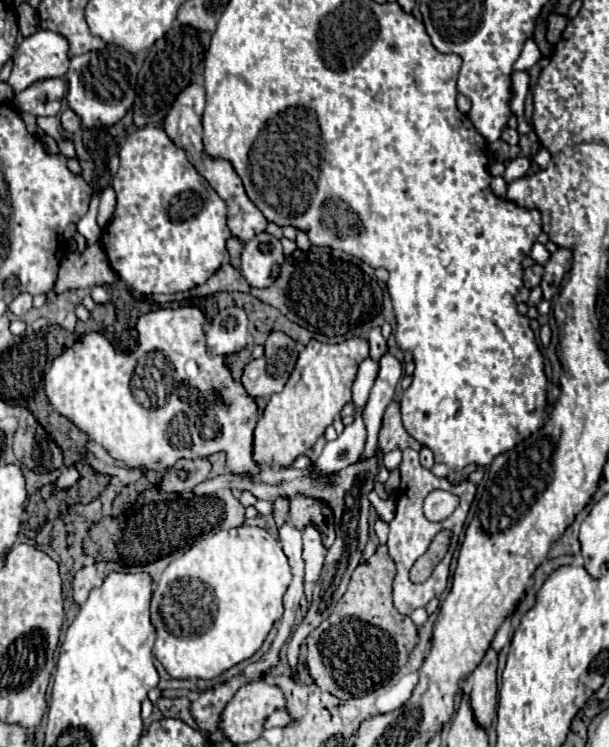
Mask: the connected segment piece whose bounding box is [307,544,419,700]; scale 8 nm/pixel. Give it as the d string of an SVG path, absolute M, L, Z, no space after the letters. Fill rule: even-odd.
M377 546L375 554L355 568L347 592L331 616L307 636L307 668L321 690L341 700L347 698L347 690L351 696L365 696L387 684L391 676L405 666L419 636L413 620L399 614L393 606L391 586L395 574L397 566L387 546Z

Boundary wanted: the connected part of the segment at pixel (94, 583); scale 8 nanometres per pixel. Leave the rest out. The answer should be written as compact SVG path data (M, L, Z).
M87 566L87 568L79 570L77 576L75 576L75 580L73 580L73 600L75 600L75 604L81 606L87 600L89 592L93 588L101 586L101 584L103 584L103 580L99 578L95 566Z

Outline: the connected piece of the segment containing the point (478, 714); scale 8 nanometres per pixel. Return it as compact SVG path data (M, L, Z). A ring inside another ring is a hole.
M489 648L483 662L469 676L469 706L479 728L489 730L497 708L497 654Z

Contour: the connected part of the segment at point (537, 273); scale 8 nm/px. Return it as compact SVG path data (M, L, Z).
M535 264L535 266L531 266L531 268L527 268L525 270L525 276L523 276L523 282L525 282L525 288L535 288L535 286L539 286L539 282L541 282L541 276L543 276L543 266L541 264Z

